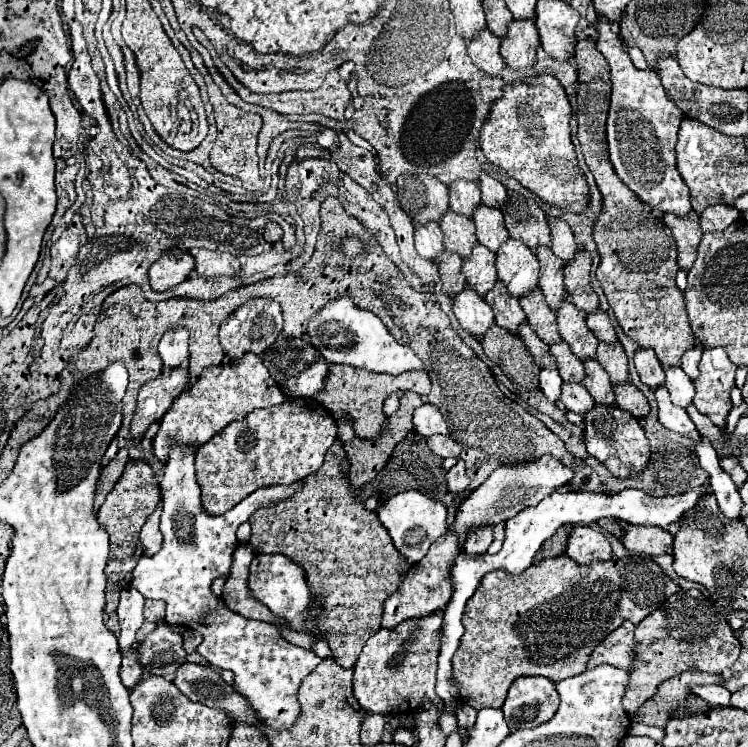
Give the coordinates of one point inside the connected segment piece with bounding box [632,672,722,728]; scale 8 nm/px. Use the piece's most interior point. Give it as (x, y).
(673, 693)

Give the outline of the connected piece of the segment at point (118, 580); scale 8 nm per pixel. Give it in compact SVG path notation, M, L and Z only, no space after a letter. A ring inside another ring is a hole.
M128 460L120 480L116 482L114 490L106 496L104 504L98 510L98 522L110 534L110 556L108 556L108 564L106 564L108 584L106 584L106 608L104 608L108 614L116 612L118 596L124 588L128 588L136 560L144 554L138 534L140 534L144 522L148 520L148 516L156 510L158 502L160 502L160 492L158 492L158 484L156 484L156 474L150 468L150 464L144 460Z

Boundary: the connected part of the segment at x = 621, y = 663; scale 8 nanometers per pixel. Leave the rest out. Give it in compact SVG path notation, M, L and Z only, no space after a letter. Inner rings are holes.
M624 622L592 650L588 660L588 670L600 664L610 664L622 670L630 670L634 666L634 648L636 648L634 624Z

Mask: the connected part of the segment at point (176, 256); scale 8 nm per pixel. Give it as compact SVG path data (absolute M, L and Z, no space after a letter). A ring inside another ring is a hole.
M180 248L164 250L162 256L148 268L150 288L152 290L166 290L182 280L188 278L188 274L194 270L194 258Z

